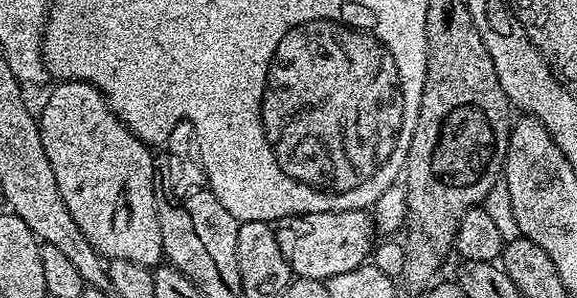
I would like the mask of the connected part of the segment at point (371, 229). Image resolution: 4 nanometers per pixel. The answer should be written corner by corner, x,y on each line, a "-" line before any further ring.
341,210
286,216
274,225
277,246
287,256
291,271
298,278
327,281
333,274
346,274
357,266
368,263
377,240
377,229
370,211

